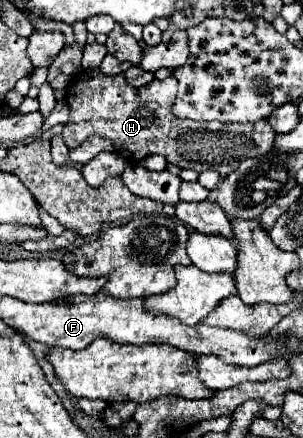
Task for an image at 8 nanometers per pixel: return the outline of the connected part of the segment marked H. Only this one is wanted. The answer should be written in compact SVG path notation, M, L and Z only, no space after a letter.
M99 68L79 70L71 74L67 84L67 104L71 108L69 120L63 128L63 140L67 148L77 148L87 136L99 134L115 144L117 154L123 154L127 162L137 164L151 154L161 154L167 162L179 168L191 168L197 172L217 170L221 176L229 176L239 168L239 162L247 158L263 156L275 142L275 130L267 120L255 124L223 124L223 122L195 122L181 120L171 114L171 102L175 100L177 80L173 76L165 80L151 80L149 84L135 88L125 82L123 74L107 76Z

